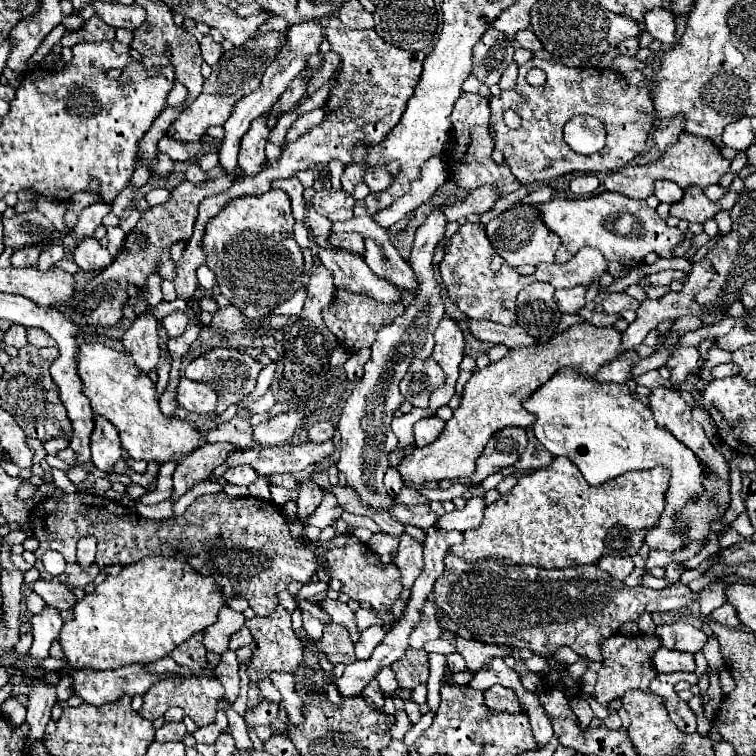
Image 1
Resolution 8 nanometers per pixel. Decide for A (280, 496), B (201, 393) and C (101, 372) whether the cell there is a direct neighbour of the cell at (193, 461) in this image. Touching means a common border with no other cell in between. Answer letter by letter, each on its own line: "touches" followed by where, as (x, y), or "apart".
A: apart
B: apart
C: touches (188, 453)

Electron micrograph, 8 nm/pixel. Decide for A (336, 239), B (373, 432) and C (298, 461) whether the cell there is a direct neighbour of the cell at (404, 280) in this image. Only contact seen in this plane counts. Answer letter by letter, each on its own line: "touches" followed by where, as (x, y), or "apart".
A: touches (357, 234)
B: touches (415, 276)
C: apart

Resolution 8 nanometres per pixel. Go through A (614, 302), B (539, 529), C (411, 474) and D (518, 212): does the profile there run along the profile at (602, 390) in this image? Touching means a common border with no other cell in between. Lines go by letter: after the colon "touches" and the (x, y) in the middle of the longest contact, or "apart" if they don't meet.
A: apart
B: touches (622, 474)
C: touches (543, 385)
D: apart

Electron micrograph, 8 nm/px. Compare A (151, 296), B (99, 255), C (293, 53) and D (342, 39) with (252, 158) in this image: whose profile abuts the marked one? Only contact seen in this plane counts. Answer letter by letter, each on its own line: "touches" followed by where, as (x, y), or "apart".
A: apart
B: apart
C: touches (243, 135)
D: touches (255, 174)

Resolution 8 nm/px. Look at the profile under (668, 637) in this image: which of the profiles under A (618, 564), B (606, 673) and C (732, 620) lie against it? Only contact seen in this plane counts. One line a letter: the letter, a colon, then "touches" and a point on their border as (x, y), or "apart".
A: apart
B: touches (658, 639)
C: apart

